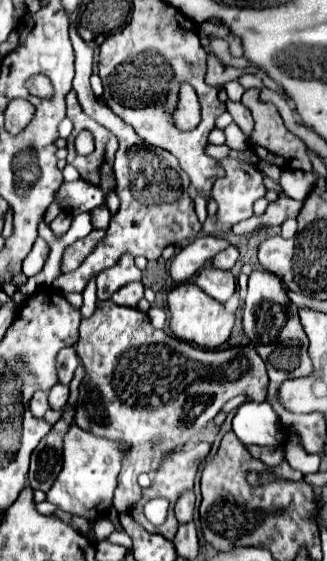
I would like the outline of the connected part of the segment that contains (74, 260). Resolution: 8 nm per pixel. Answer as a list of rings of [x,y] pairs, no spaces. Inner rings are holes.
[[[92,231],[86,237],[78,239],[76,243],[72,243],[62,259],[62,273],[74,271],[76,267],[80,267],[80,263],[84,261],[84,257],[88,257],[88,253],[94,249],[94,245],[104,237],[104,231]]]

